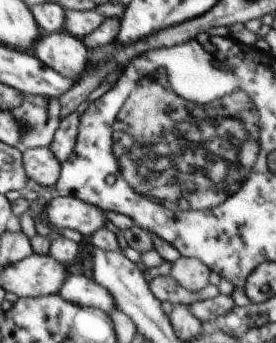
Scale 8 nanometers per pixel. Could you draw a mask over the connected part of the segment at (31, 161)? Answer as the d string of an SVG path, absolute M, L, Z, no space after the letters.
M49 147L22 151L22 167L32 183L52 187L60 177L61 162Z

